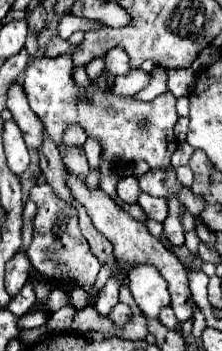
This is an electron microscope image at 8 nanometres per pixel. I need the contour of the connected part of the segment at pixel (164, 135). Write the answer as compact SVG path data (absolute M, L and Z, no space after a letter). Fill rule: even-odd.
M67 53L61 54L57 59L47 57L33 59L25 69L23 89L31 109L43 119L47 133L57 145L61 143L65 129L71 123L79 123L89 137L101 143L107 161L113 161L115 157L129 163L143 159L151 165L151 169L167 167L171 163L171 155L177 147L177 139L173 135L177 111L175 111L175 97L171 93L163 93L149 103L137 101L133 97L119 97L107 87L105 75L101 75L97 85L89 85L83 99L75 99L77 87L73 79L73 61Z

